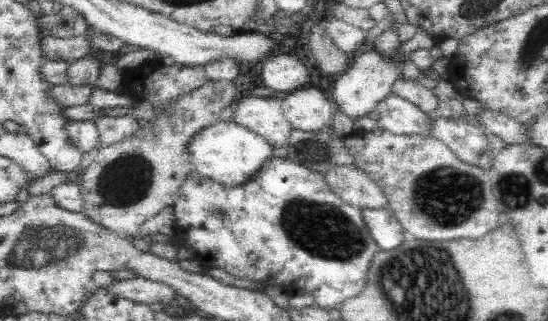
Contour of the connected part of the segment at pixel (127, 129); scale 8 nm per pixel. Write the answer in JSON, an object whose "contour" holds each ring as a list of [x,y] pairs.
{"contour":[[[127,115],[99,117],[94,123],[99,131],[98,148],[111,146],[124,138],[130,139],[140,129],[138,120]]]}

